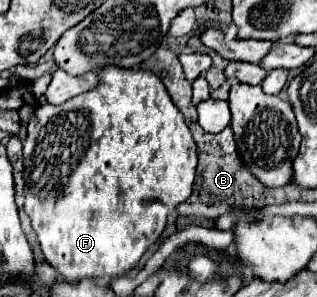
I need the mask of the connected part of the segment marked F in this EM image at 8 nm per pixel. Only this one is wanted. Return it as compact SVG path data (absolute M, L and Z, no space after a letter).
M105 65L103 69L97 69L97 75L99 75L99 83L95 89L85 91L85 93L65 101L63 105L49 105L49 103L39 105L39 109L31 115L31 121L27 125L27 139L23 141L23 161L25 161L25 171L23 171L25 205L23 207L31 219L35 233L37 233L37 239L39 239L45 259L57 271L57 275L65 281L75 281L75 279L83 279L83 277L91 277L91 279L119 277L119 275L125 275L127 271L131 271L139 263L143 253L161 237L169 209L175 209L179 203L189 199L189 195L193 191L193 181L195 181L197 145L191 137L189 127L183 121L181 111L173 105L161 79L157 75L153 75L151 71L123 69L123 67L115 67L115 65Z

